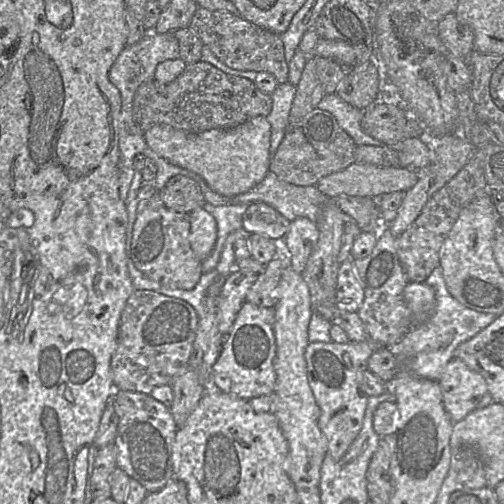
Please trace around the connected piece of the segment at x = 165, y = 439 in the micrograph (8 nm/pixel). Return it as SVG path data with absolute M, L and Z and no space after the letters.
M115 390L112 402L118 416L114 439L116 466L144 486L148 493L160 490L173 478L171 448L178 427L170 408L150 394L136 391Z

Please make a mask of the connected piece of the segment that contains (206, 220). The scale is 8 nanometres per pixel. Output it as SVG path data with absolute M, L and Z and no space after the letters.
M203 207L189 213L189 243L197 259L203 261L213 250L217 241L217 223Z

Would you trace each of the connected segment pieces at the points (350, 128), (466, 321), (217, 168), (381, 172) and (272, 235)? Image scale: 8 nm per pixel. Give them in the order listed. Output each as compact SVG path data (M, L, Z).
M325 94L318 109L328 111L337 120L339 126L352 138L356 146L382 146L384 143L366 134L361 127L364 110L359 110L345 102L336 94Z
M439 267L432 271L425 283L435 291L435 310L425 322L411 322L409 331L395 348L395 355L398 358L398 369L404 369L423 379L439 381L447 363L453 358L455 349L487 327L495 316L471 310L454 299Z
M254 117L231 129L211 129L193 134L166 124L144 132L147 145L168 162L198 174L216 193L232 197L251 190L268 174L271 126L266 117Z
M353 162L347 168L320 179L316 187L333 200L341 195L378 199L391 192L406 192L417 180L416 170L410 168Z
M252 203L242 217L242 229L248 234L260 234L274 242L282 242L290 222L271 206Z

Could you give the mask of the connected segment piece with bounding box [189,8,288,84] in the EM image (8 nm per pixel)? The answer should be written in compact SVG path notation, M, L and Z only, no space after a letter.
M204 8L197 9L189 28L228 67L241 71L267 72L276 78L278 84L288 82L288 63L279 34L256 26L239 15Z

